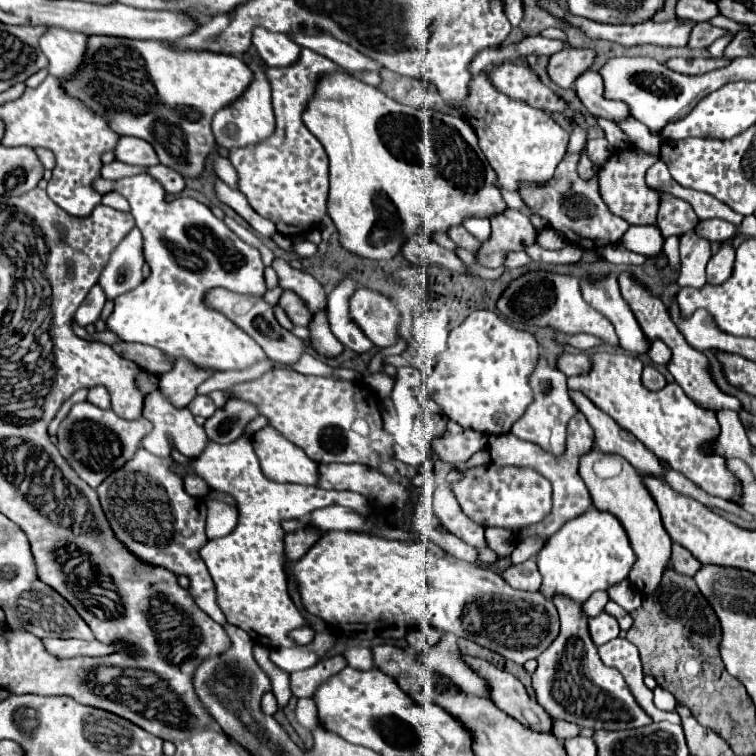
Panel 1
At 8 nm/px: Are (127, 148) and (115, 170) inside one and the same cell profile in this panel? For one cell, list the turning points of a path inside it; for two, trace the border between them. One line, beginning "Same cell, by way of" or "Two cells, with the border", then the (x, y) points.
Two cells, with the border (116, 159), (119, 162), (125, 164), (142, 166), (148, 169)

